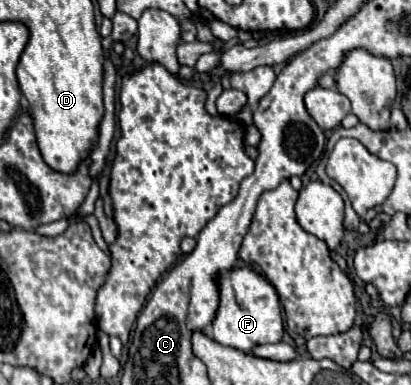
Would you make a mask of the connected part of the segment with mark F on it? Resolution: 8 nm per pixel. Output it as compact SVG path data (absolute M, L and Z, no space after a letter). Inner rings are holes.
M250 267L220 273L220 307L212 323L212 339L238 351L252 351L256 345L282 341L282 335L284 321L276 289Z

